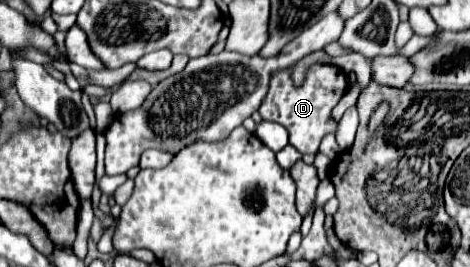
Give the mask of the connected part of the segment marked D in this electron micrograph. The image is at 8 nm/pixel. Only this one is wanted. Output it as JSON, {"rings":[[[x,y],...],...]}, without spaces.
{"rings":[[[316,64],[308,70],[302,88],[294,88],[290,80],[290,70],[280,70],[272,76],[268,96],[260,106],[260,114],[268,122],[278,122],[290,132],[290,144],[302,154],[318,154],[320,142],[328,134],[336,134],[338,120],[332,118],[332,110],[348,92],[348,78],[342,68],[332,64]]]}

